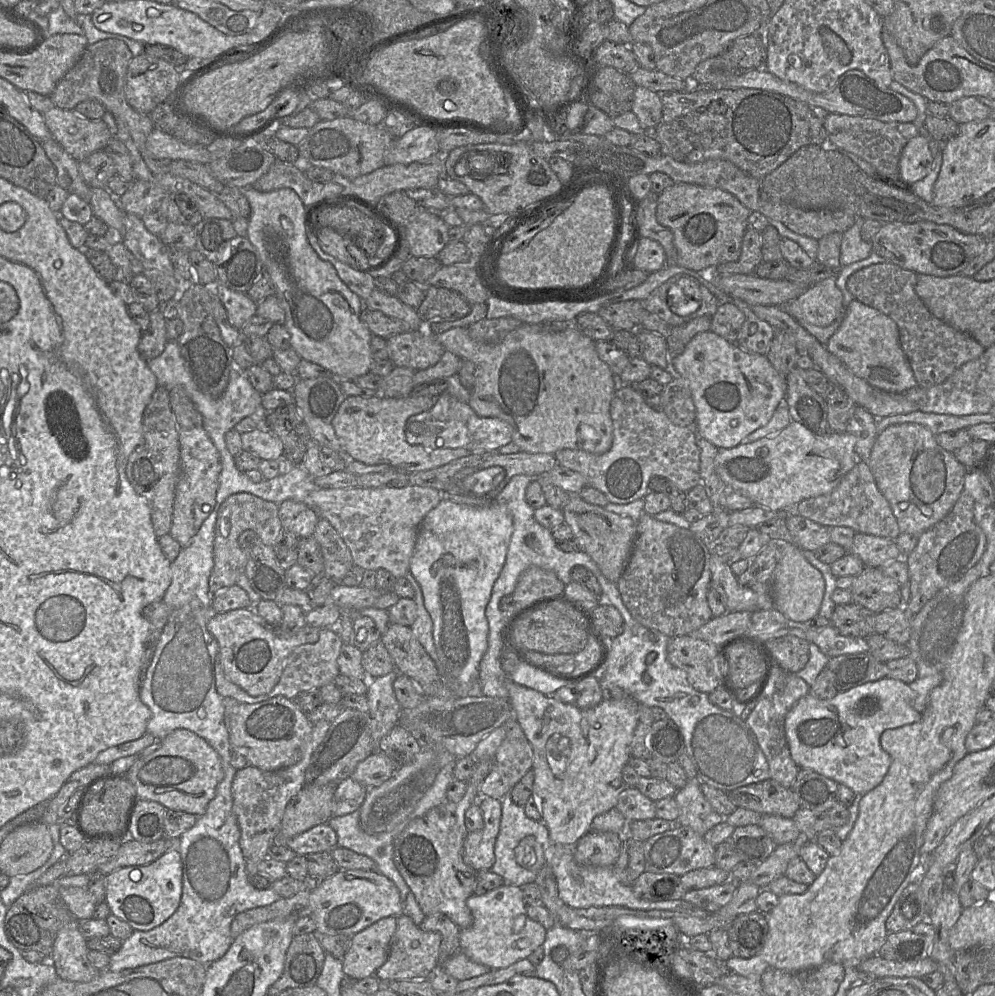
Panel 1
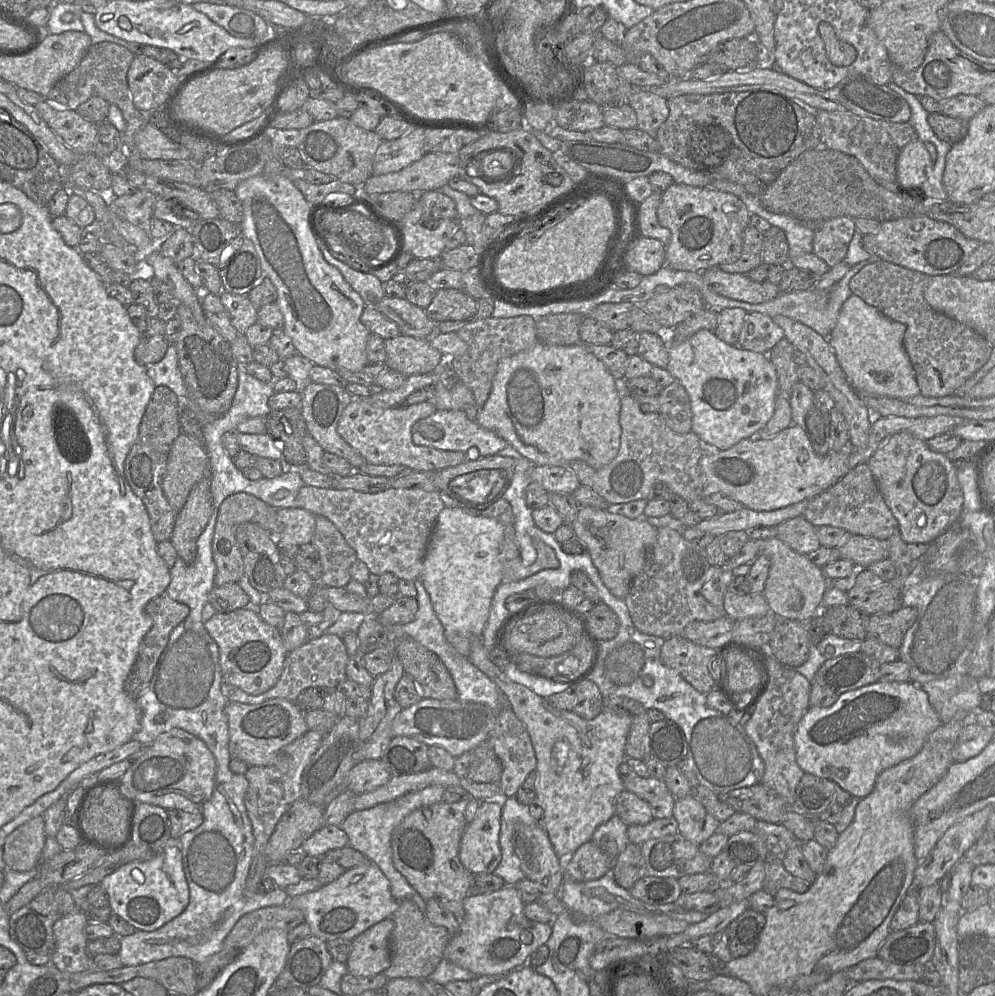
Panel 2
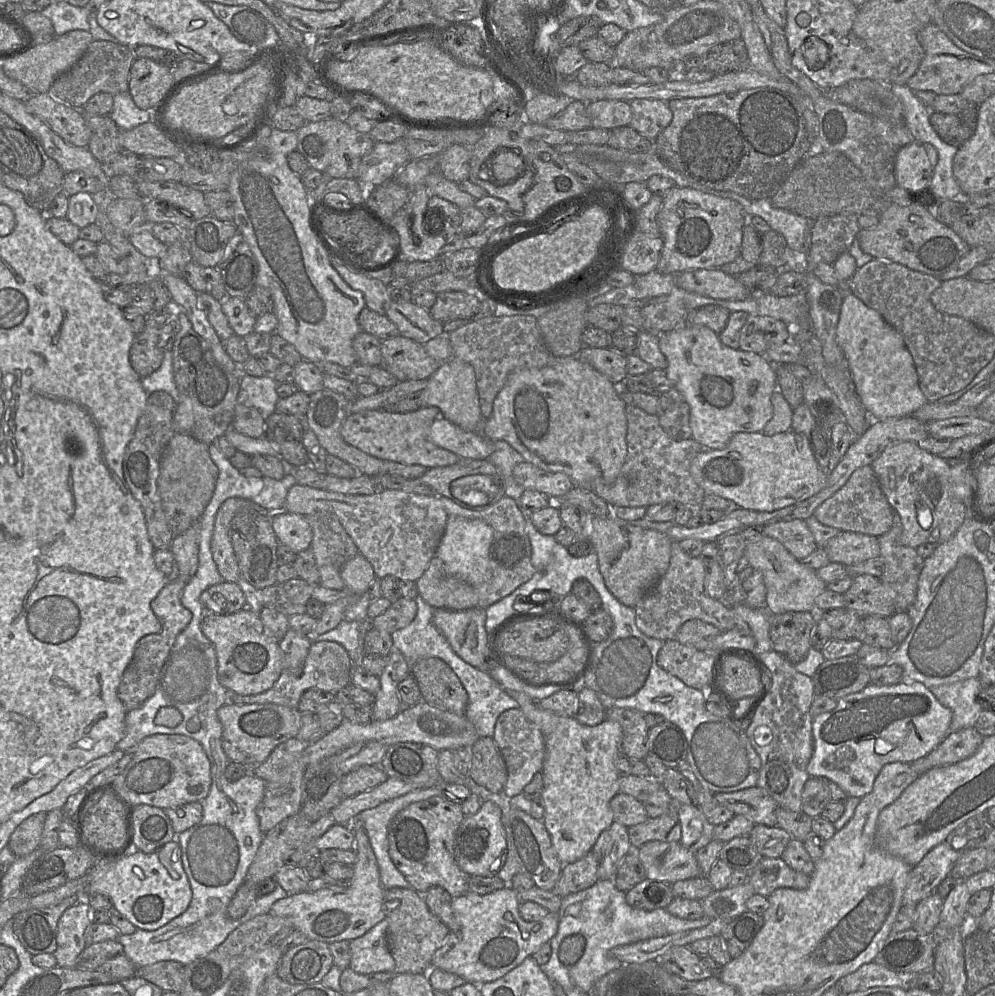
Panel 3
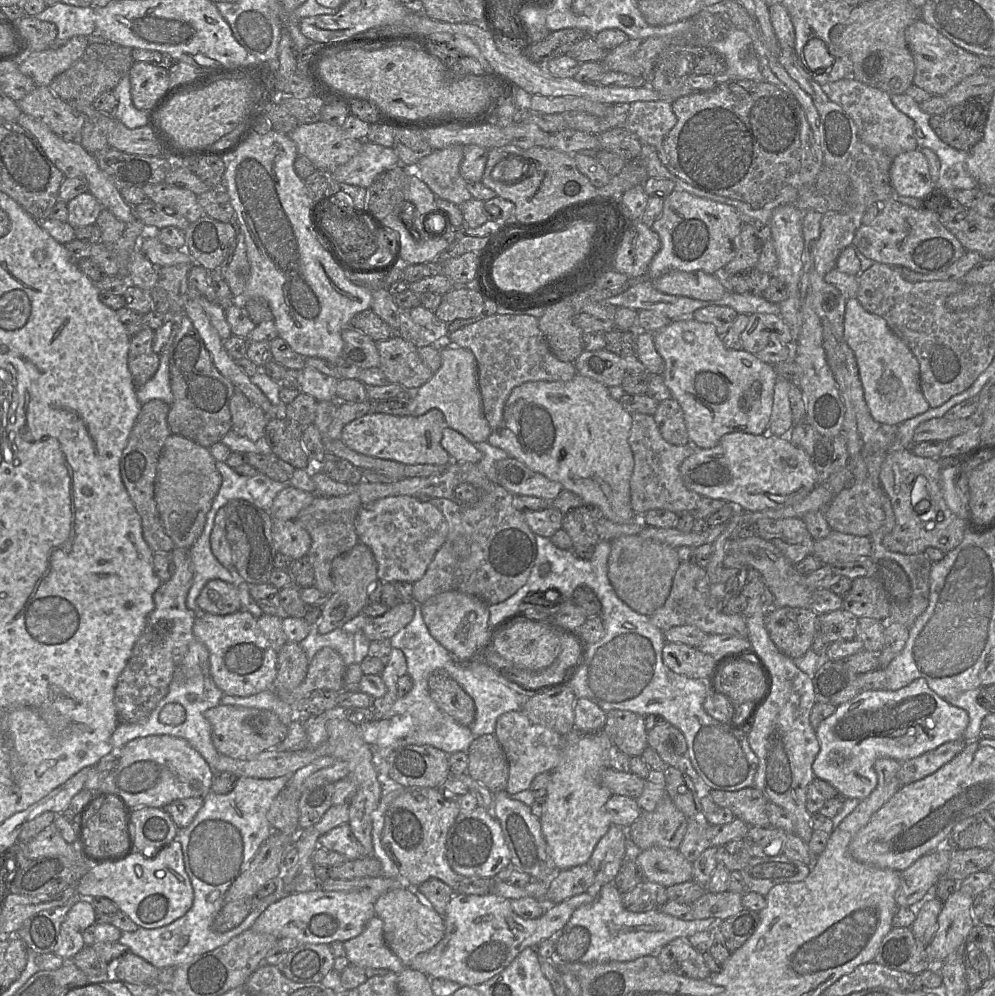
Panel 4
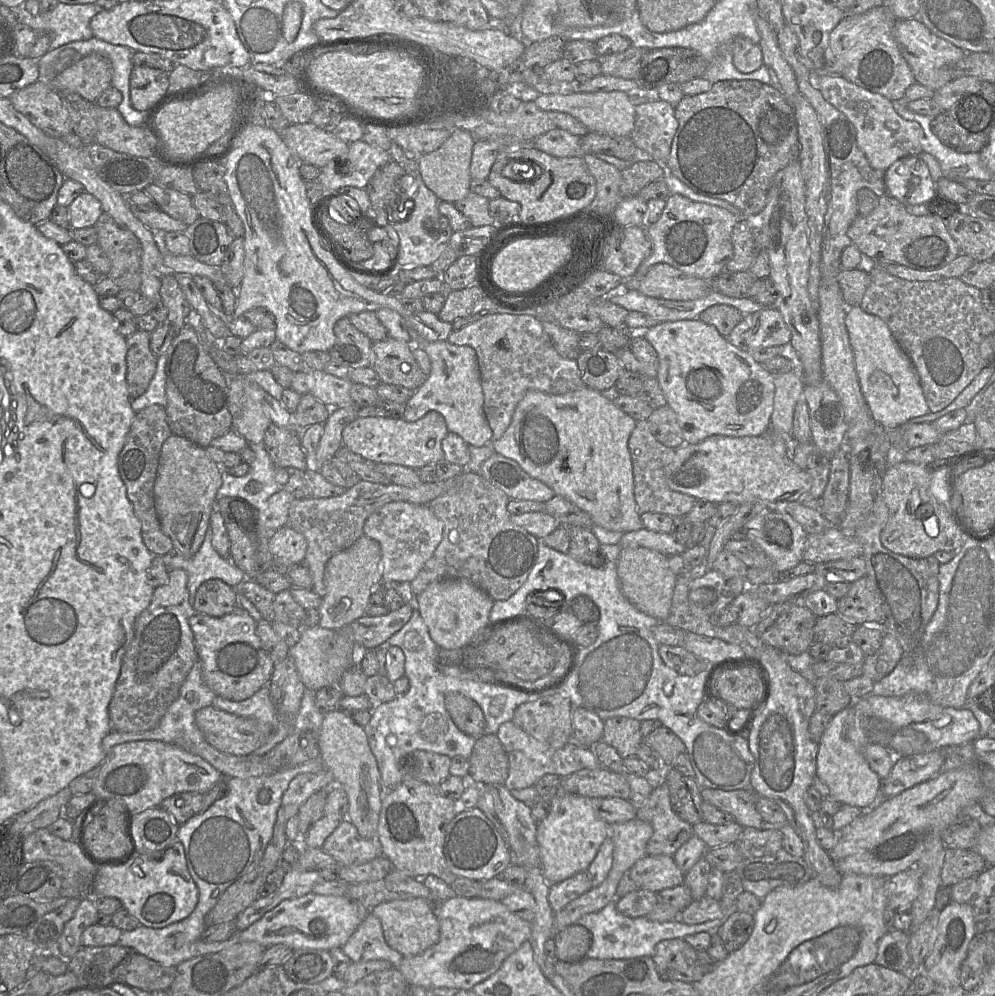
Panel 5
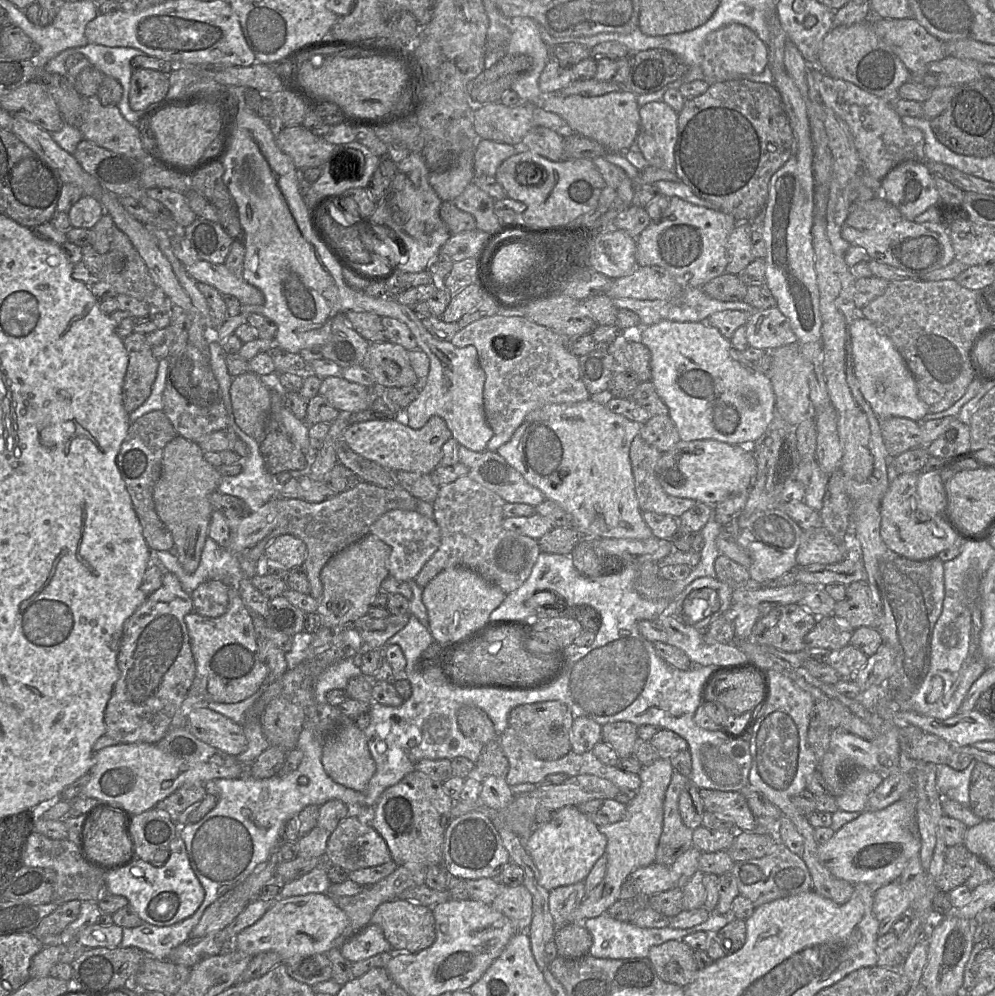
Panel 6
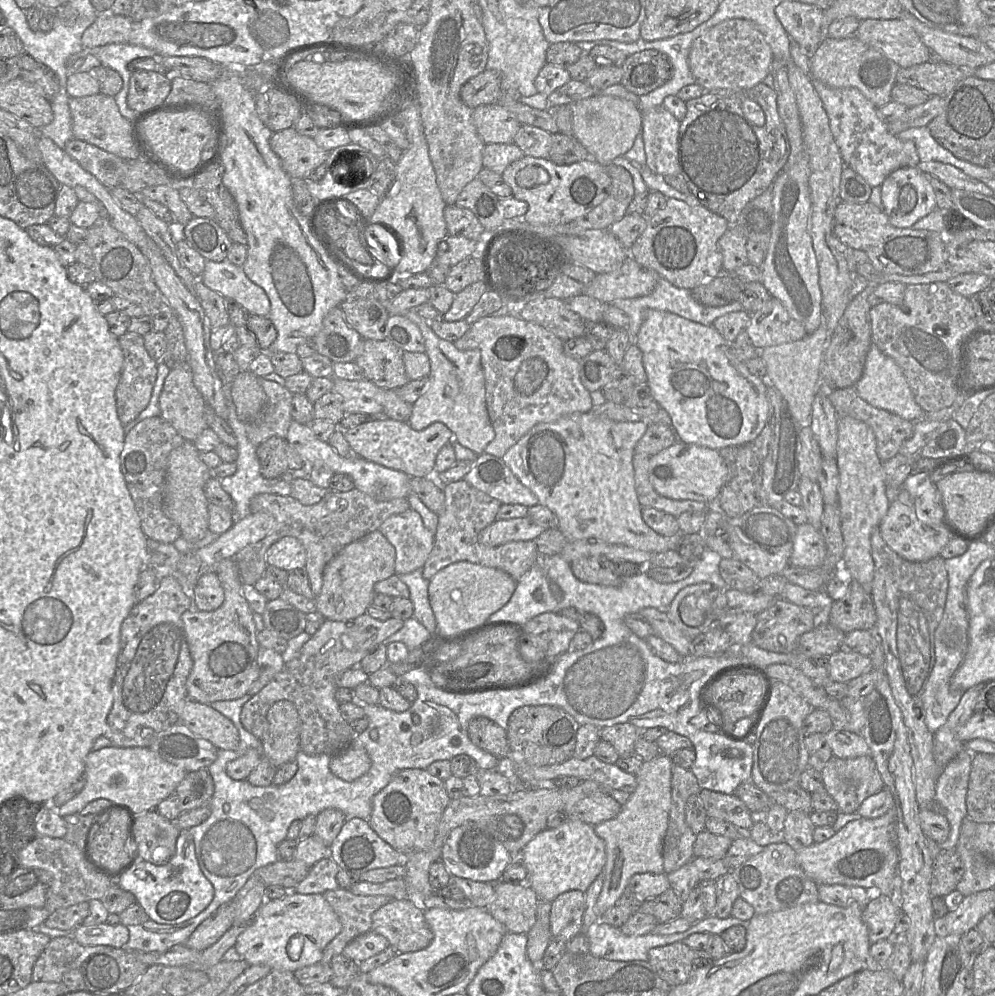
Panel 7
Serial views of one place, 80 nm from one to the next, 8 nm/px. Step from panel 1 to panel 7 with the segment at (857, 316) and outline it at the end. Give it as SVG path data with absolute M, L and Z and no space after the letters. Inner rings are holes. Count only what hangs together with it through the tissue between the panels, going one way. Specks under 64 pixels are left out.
M873 343L867 353L862 376L854 387L857 394L875 408L886 410L911 422L916 422L924 416L924 410L915 401L900 367Z

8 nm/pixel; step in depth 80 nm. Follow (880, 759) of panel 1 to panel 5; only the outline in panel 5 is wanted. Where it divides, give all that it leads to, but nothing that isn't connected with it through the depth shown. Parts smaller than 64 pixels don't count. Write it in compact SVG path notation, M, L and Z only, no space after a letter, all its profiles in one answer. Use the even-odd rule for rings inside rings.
M908 693L903 696L893 697L867 695L859 699L854 699L849 706L832 716L823 732L817 754L816 776L829 787L831 797L837 802L856 806L862 810L868 810L878 802L878 794L882 784L881 779L870 768L863 755L864 748L870 743L868 737L868 720L870 718L879 718L897 729L910 727L916 731L922 732L935 749L959 746L973 742L979 737L979 722L972 711L966 708L955 709L940 706L932 702L925 694Z

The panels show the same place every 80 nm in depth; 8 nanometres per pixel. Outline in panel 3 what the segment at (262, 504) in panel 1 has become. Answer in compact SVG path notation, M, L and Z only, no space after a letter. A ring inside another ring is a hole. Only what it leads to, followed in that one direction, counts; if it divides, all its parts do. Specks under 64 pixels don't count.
M240 497L226 499L219 507L212 532L210 547L218 571L226 582L240 579L239 565L229 536L232 518L241 510L265 511L256 503Z

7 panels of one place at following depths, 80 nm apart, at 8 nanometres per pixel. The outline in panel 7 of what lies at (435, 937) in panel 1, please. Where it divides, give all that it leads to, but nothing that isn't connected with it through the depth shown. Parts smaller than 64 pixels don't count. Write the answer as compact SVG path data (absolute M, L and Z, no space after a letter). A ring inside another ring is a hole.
M393 899L372 915L371 930L384 936L397 953L420 951L432 942L434 934L424 917L424 908L415 899Z

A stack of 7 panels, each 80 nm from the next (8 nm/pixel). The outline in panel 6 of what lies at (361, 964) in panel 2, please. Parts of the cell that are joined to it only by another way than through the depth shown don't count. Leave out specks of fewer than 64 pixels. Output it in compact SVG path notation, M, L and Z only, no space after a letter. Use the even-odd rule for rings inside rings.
M370 923L349 938L340 948L341 954L351 963L359 962L380 953L391 952L392 946L382 928Z

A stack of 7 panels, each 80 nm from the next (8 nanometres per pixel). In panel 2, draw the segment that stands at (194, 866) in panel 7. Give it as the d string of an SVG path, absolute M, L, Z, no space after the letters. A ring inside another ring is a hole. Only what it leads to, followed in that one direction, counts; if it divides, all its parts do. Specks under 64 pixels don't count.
M166 846L145 861L126 863L105 876L100 885L109 895L109 906L136 930L153 931L182 913L189 903L182 853L176 846Z

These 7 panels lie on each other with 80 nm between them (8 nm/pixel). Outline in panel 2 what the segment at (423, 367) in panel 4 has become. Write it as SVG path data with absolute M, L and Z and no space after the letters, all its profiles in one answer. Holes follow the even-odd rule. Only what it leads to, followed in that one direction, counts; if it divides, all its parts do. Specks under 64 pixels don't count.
M399 335L385 340L386 366L406 377L426 374L447 359L430 342L413 336Z

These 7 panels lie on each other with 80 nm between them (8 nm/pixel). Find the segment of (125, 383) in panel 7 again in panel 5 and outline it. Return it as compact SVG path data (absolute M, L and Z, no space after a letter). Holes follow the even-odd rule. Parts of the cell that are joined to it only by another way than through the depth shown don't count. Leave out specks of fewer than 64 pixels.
M136 330L126 338L126 383L130 400L148 389L157 368L157 358L150 350L150 332Z

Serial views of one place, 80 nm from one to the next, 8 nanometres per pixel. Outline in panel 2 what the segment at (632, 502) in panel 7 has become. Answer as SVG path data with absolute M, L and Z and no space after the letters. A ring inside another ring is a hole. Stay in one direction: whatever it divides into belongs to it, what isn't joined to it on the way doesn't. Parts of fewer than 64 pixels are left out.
M538 341L531 348L500 360L489 398L479 410L476 422L502 437L536 466L566 466L570 461L583 460L598 469L611 463L619 452L620 409L616 379L586 344L557 346Z

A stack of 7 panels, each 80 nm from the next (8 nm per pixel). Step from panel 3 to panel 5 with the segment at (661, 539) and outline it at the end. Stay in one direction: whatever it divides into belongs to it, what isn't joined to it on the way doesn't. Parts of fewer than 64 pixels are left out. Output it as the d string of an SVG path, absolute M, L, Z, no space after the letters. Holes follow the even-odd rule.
M644 547L622 548L617 576L623 595L638 611L659 621L669 616L677 576L669 567L668 556Z

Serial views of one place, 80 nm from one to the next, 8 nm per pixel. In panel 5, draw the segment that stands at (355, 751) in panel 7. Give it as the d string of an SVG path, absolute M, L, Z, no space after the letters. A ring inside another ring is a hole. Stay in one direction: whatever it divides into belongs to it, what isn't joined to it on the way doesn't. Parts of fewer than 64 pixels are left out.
M337 709L324 713L322 727L318 733L320 759L329 770L334 782L341 786L348 796L347 819L356 827L359 835L371 839L377 835L381 811L381 774L373 755L364 727L356 724L344 711Z

